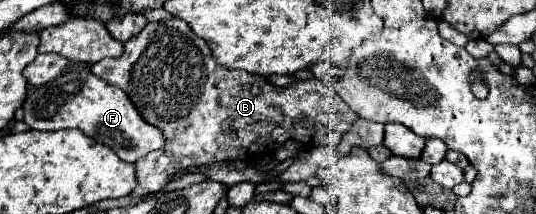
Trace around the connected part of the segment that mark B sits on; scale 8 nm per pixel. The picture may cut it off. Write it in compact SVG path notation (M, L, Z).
M171 17L163 23L149 23L143 33L135 35L131 41L125 43L125 53L119 59L103 59L91 67L91 71L109 81L115 87L121 87L135 107L139 107L139 115L153 127L161 129L165 137L165 147L141 157L135 163L139 185L135 187L133 195L151 195L173 179L173 175L201 165L213 165L221 161L241 161L241 155L255 155L255 153L271 153L279 149L285 141L295 139L299 143L313 143L321 147L337 147L343 133L347 133L357 119L357 115L343 103L341 97L333 93L331 87L323 85L319 79L305 79L295 81L287 87L275 87L259 75L231 71L219 65L211 55L211 49L201 37L191 33L191 27Z

